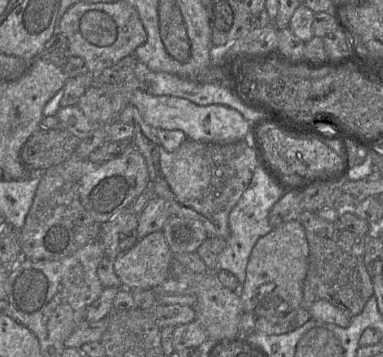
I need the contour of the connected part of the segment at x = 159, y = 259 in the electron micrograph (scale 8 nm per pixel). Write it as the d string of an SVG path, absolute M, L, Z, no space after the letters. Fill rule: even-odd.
M162 231L153 232L114 260L122 287L152 289L170 276L173 253Z

